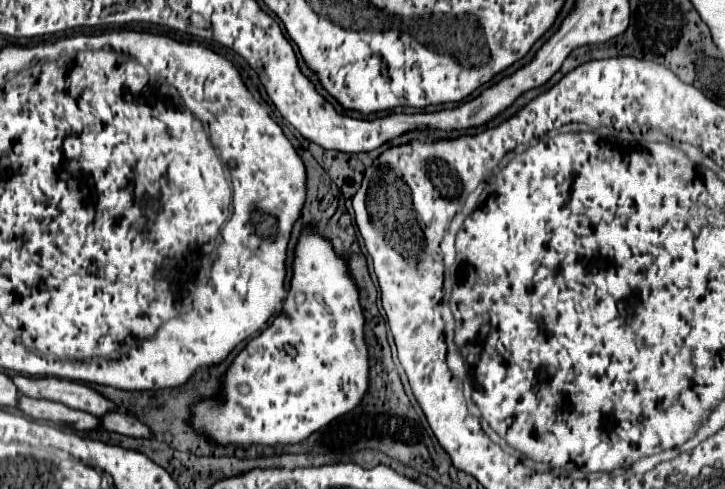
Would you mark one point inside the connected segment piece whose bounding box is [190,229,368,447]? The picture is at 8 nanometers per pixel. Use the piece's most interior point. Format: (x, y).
(310, 366)

